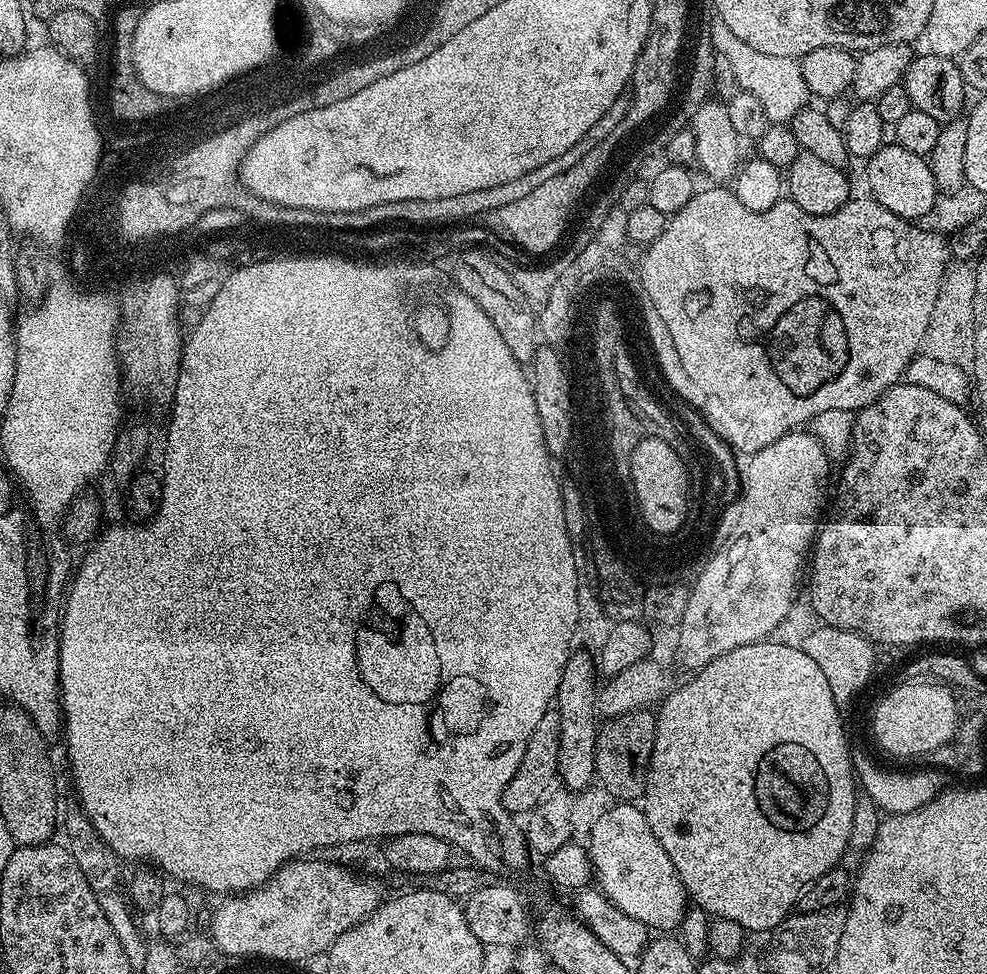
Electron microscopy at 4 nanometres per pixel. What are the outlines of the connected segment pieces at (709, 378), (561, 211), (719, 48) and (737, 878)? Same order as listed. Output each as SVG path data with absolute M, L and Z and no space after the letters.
M710 187L714 188L708 188L705 192L704 189L697 191L696 195L690 198L690 202L686 202L686 206L682 206L682 210L680 212L675 212L667 223L665 223L662 234L658 234L658 238L654 243L647 245L645 252L648 253L645 254L644 261L642 261L641 264L638 264L638 273L641 282L644 284L645 292L652 292L652 299L650 302L656 300L655 306L656 308L660 308L660 316L664 316L664 320L668 320L668 328L672 328L671 334L672 336L676 336L676 348L680 348L680 356L684 356L684 368L688 369L688 372L692 375L692 379L696 380L696 384L699 384L700 388L705 388L707 389L707 392L711 392L714 396L720 397L720 400L728 405L728 408L731 408L732 412L737 416L740 428L727 431L724 434L723 439L727 441L741 457L744 455L744 458L750 458L758 450L770 446L774 442L778 442L778 438L782 438L787 432L797 431L801 426L807 425L816 415L822 414L823 411L846 410L857 413L861 408L873 404L883 392L890 390L896 384L901 383L903 374L908 368L908 363L910 363L920 351L919 342L922 341L922 334L925 333L926 326L929 325L930 316L934 311L934 304L938 299L939 290L936 288L936 285L939 283L941 267L948 266L950 254L948 254L948 244L944 241L947 239L945 239L943 235L929 231L919 223L911 220L904 220L898 214L890 214L890 210L886 210L886 206L882 206L877 200L871 198L849 198L842 207L838 210L834 210L834 214L822 214L821 216L806 214L806 210L799 208L791 198L777 199L776 204L765 212L755 212L754 210L748 210L745 206L742 206L742 204L738 202L738 198L735 196L734 192L727 187Z
M593 153L577 164L572 172L567 176L556 177L548 181L544 187L537 188L531 196L525 197L519 202L510 202L510 206L502 206L498 210L488 213L486 223L496 232L501 232L504 236L509 236L518 247L524 252L529 252L532 256L544 256L552 247L561 243L561 224L564 224L564 217L568 215L568 208L572 206L573 200L580 196L580 191L584 190L588 181L596 175L604 162L604 153Z
M713 19L710 43L716 49L719 59L728 63L732 76L760 103L765 121L774 124L788 124L809 103L810 93L806 78L802 78L802 66L795 56L778 58L778 54L762 54L754 46L746 46L720 19Z
M772 638L757 640L754 644L738 646L714 658L693 675L696 676L693 680L686 681L681 688L673 687L664 697L655 713L654 750L642 797L646 822L650 822L654 838L662 842L662 850L670 854L670 862L674 862L674 870L678 870L678 878L682 878L691 903L708 913L709 917L738 922L738 926L742 926L748 934L771 933L779 929L780 924L799 905L804 889L841 863L840 855L850 848L851 822L858 797L858 781L853 773L850 743L844 733L844 720L840 717L842 709L836 704L821 667L795 643L775 644L774 641Z

